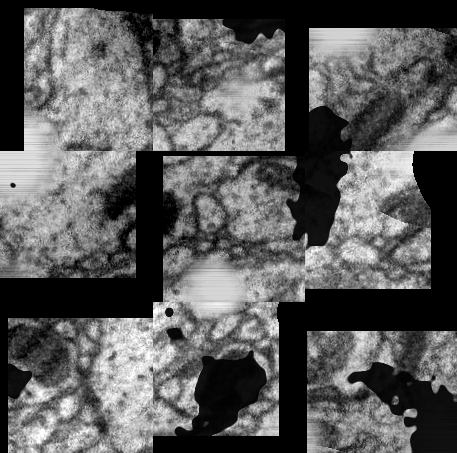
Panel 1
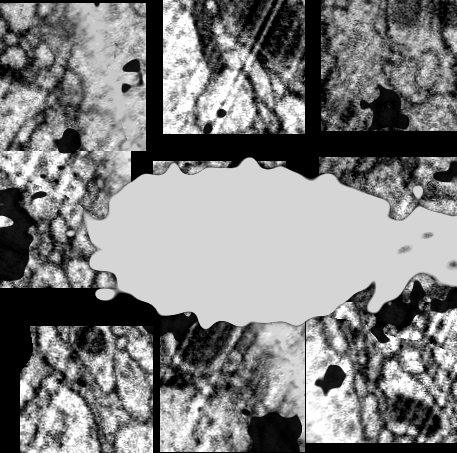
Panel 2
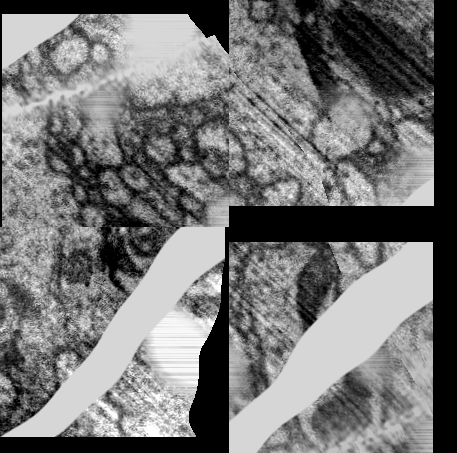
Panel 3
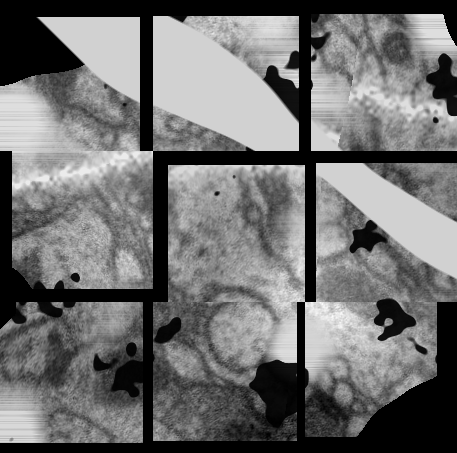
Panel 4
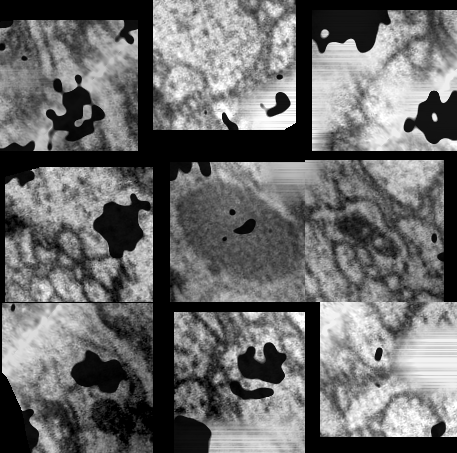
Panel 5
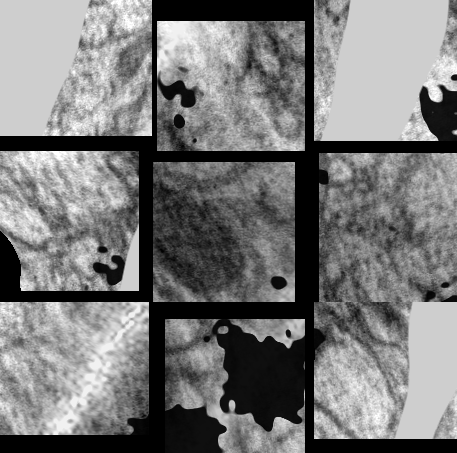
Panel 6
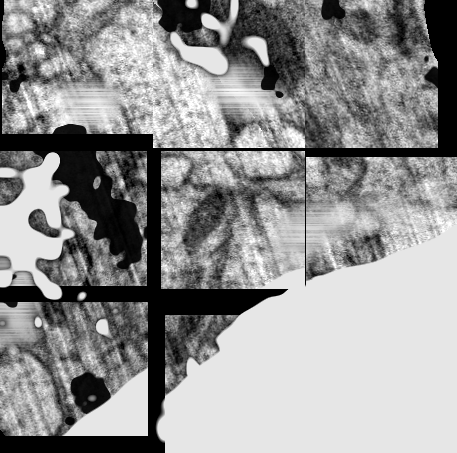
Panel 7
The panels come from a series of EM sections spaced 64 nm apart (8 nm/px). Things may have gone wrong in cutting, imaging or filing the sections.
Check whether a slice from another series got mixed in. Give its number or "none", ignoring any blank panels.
none

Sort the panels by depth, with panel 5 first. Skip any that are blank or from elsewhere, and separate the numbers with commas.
5, 6, 7, 3, 2, 1, 4

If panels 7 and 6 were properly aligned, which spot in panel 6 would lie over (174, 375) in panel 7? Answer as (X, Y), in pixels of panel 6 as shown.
(59, 354)

